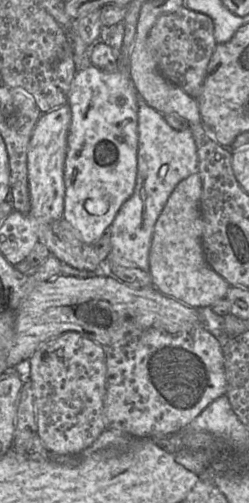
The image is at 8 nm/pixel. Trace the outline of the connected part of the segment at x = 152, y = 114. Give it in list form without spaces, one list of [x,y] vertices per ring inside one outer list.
[[[138,94],[136,183],[132,195],[122,204],[109,227],[111,251],[106,260],[149,271],[149,251],[155,223],[176,185],[198,172],[197,147],[191,130],[178,131],[170,127],[164,116]]]

